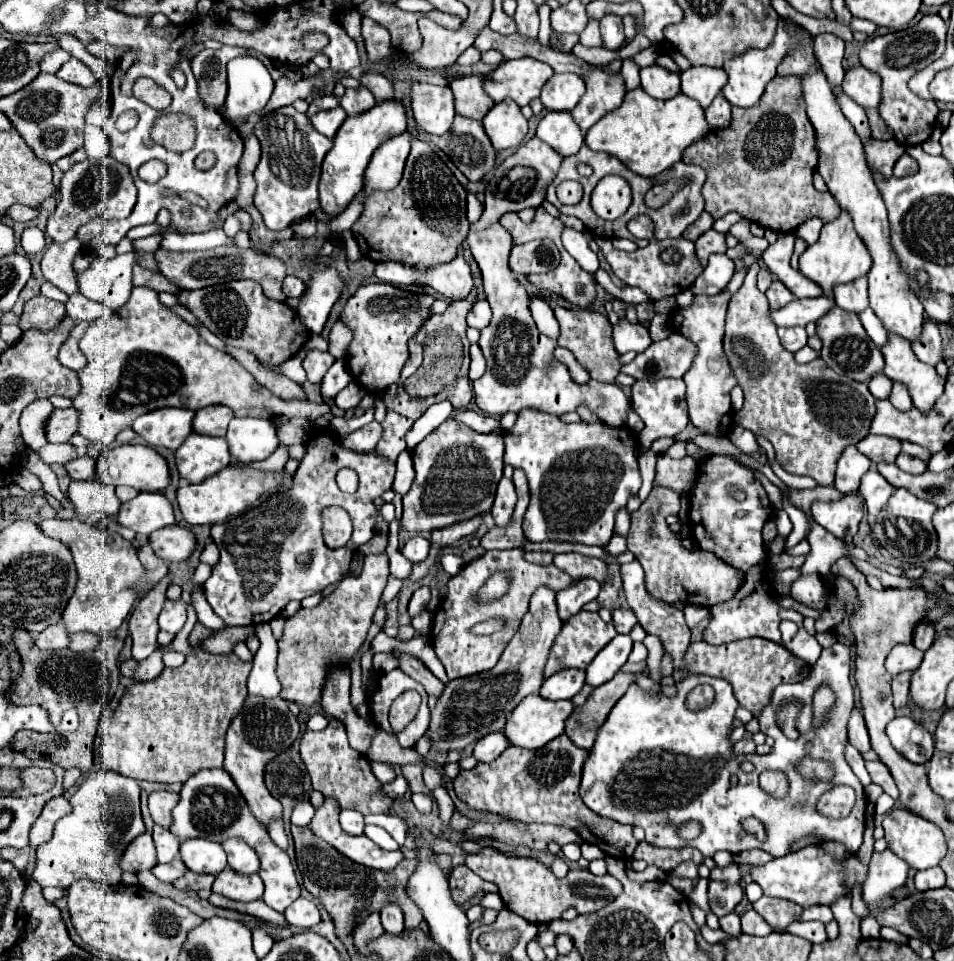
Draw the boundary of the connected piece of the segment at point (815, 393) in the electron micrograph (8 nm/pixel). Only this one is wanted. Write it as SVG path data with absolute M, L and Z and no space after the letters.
M752 264L742 288L732 296L726 314L724 352L738 380L738 386L744 390L744 406L734 418L742 428L752 430L756 436L770 438L770 444L776 450L776 460L786 472L798 476L810 476L818 482L818 486L832 486L836 462L844 452L844 448L858 444L862 438L868 436L870 422L876 414L876 398L870 394L866 384L836 374L832 368L824 364L822 358L816 358L808 364L798 364L794 360L794 354L784 350L784 346L778 340L776 326L770 318L770 306L766 294L762 294L756 288L756 274L758 264Z

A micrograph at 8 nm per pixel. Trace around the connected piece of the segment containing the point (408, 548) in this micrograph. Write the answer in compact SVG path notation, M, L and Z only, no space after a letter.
M414 536L410 538L404 548L402 548L404 556L412 562L422 562L426 556L428 556L428 538L424 536Z

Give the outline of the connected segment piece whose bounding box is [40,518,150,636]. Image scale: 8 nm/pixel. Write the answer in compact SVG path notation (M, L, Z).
M50 518L40 522L40 528L46 536L58 538L70 548L78 570L76 590L66 610L62 612L62 622L68 634L92 632L96 636L104 636L116 632L132 612L132 606L138 602L136 588L144 584L144 592L150 590L146 586L144 566L140 564L132 542L124 540L118 532L108 532L108 530L100 530L98 526L88 526L78 518L72 520Z

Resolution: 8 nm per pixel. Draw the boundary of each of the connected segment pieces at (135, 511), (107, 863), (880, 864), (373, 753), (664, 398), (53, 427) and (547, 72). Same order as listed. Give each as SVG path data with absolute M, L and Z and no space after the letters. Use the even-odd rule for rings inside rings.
M140 492L136 498L124 502L120 506L120 512L116 516L118 524L126 526L126 528L132 528L136 534L152 534L154 530L160 530L168 524L174 524L174 510L172 510L172 504L170 500L162 494L162 492Z
M102 768L96 774L90 774L82 780L78 790L70 798L70 804L72 804L72 812L62 816L56 822L56 828L54 828L50 842L38 846L38 862L36 862L36 870L34 870L32 878L42 888L56 886L56 888L62 888L62 890L66 890L72 882L82 880L82 878L88 878L88 880L94 880L94 882L104 882L104 884L120 884L122 882L120 858L122 858L126 846L130 846L130 842L134 838L144 834L144 822L142 822L142 816L140 816L140 786L138 786L138 782L132 780L132 778L126 778L118 772ZM116 798L126 800L126 804L122 806L122 814L110 814L110 820L104 822L104 810L106 810L108 802L112 802Z
M890 850L874 852L862 890L864 904L870 906L874 902L892 896L896 888L906 884L906 876L908 876L908 864L904 864L904 860L900 860Z
M376 730L374 742L366 754L374 762L384 762L384 764L396 764L396 766L408 766L408 764L418 764L422 762L422 756L414 750L408 748L404 750L396 742L396 734L386 734L384 730Z
M666 378L658 382L646 382L638 380L632 386L632 408L638 412L638 416L644 420L644 432L640 434L640 444L648 450L656 438L662 436L676 436L684 430L688 424L688 412L686 412L686 398L684 398L684 382L676 378Z
M72 408L54 410L46 424L48 440L50 442L68 442L68 438L78 432L76 430L78 420L80 420L80 414L76 414L76 410L72 410Z
M518 58L500 64L496 70L484 74L484 90L494 100L512 98L518 106L526 106L532 98L540 96L542 86L554 70L534 58Z

